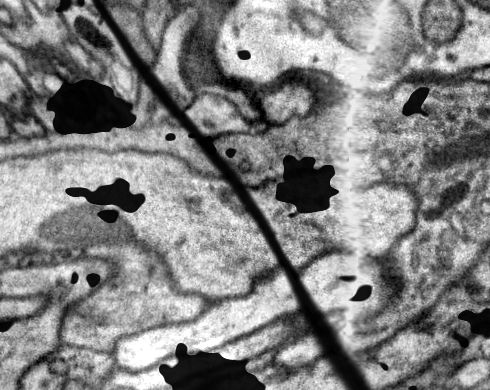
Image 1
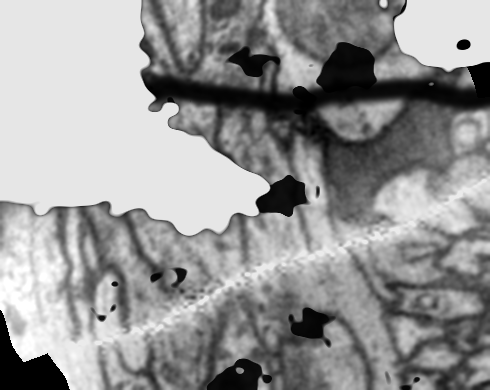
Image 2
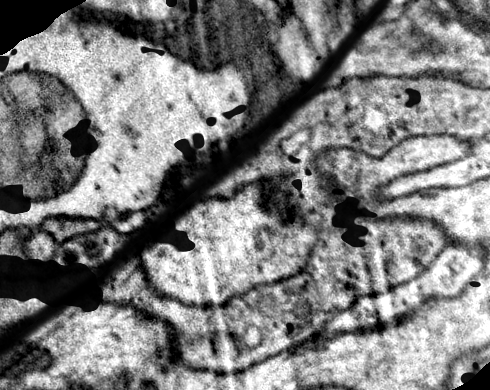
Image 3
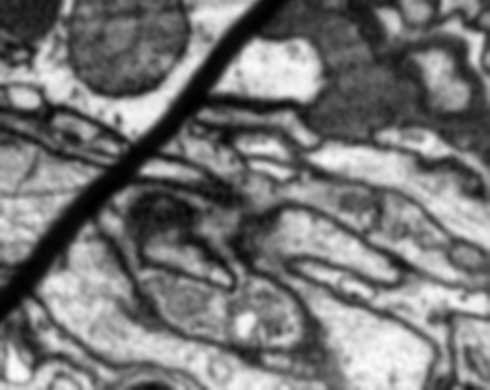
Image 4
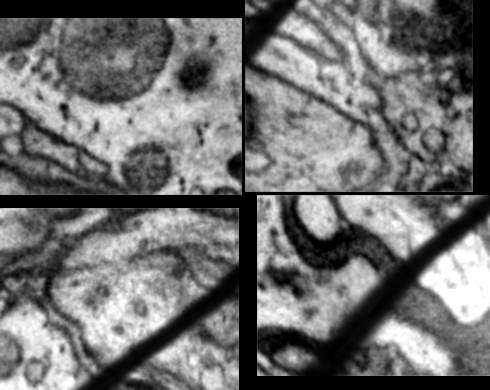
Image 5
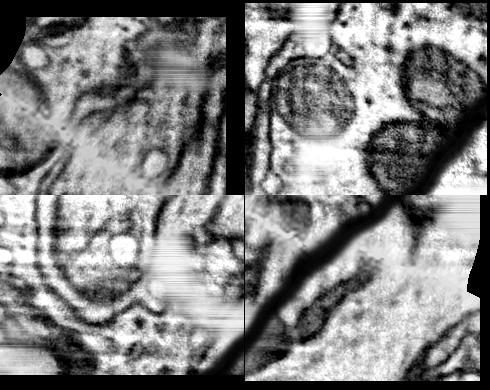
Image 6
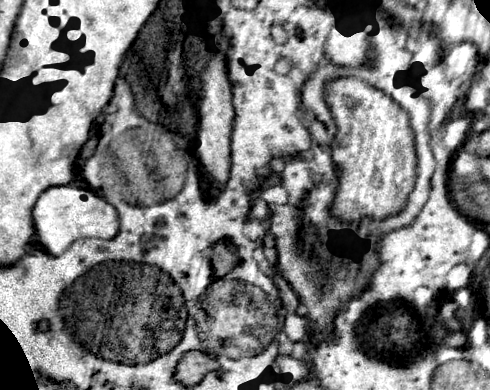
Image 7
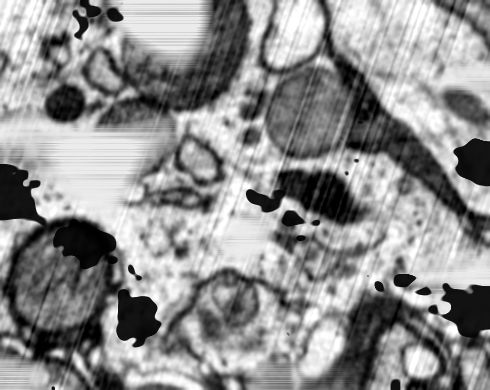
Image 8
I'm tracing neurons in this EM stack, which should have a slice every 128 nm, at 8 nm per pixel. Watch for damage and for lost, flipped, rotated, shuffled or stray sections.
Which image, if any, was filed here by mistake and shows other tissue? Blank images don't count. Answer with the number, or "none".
none

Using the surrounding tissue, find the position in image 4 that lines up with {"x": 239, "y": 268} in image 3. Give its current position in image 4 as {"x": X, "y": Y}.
{"x": 187, "y": 261}

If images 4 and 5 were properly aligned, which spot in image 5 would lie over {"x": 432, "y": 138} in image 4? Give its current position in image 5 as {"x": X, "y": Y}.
{"x": 435, "y": 307}

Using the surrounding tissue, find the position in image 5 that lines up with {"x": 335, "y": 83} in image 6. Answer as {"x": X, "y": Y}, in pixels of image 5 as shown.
{"x": 127, "y": 151}

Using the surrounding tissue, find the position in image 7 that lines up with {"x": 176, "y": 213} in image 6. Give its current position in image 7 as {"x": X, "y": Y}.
{"x": 310, "y": 136}

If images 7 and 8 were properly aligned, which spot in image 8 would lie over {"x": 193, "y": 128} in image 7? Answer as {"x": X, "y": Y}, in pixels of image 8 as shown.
{"x": 327, "y": 173}

